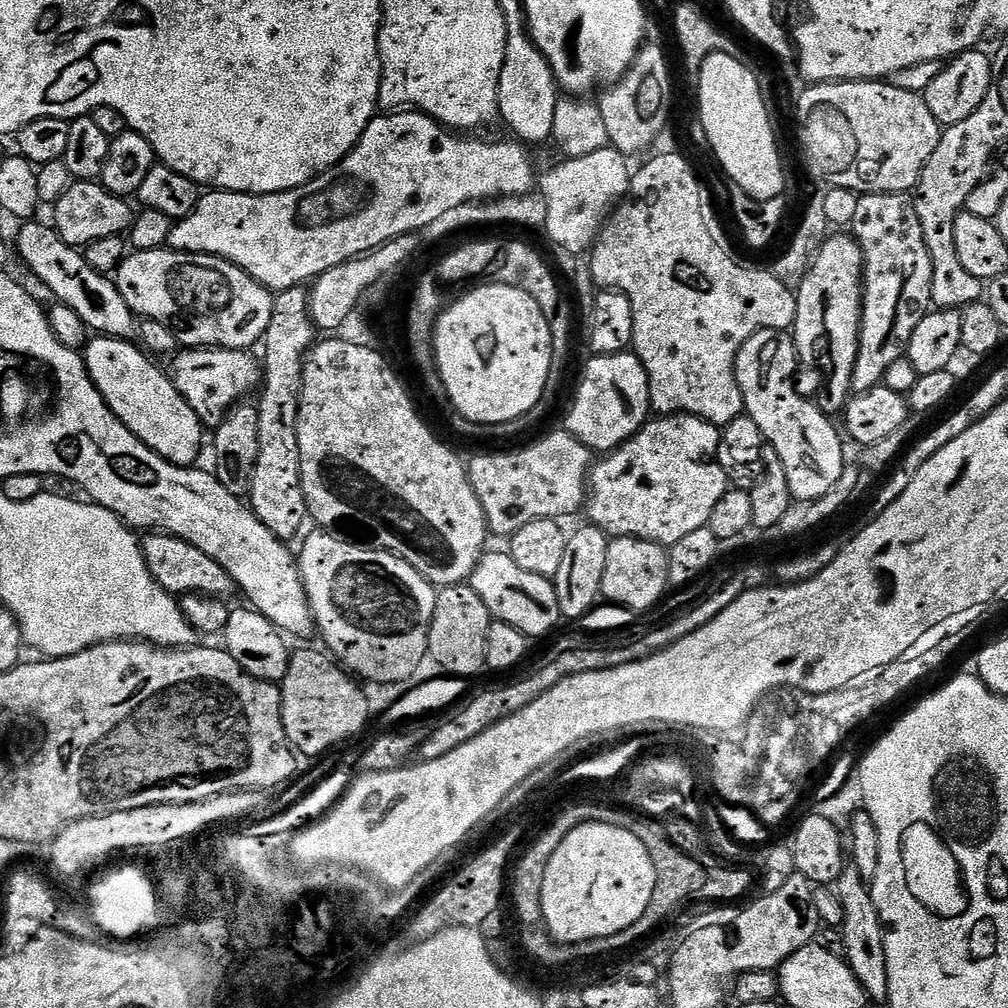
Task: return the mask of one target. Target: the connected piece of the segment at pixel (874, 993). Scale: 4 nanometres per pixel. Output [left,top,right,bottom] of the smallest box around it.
[834,867,888,1002]

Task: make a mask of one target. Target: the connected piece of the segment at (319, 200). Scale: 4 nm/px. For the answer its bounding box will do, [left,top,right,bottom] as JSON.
[167,110,538,293]

